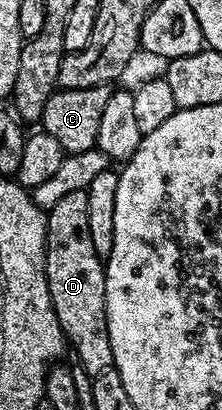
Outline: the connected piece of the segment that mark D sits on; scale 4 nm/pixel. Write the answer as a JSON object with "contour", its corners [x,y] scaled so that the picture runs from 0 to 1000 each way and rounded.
{"contour":[[[333,463],[216,510],[203,539],[203,666],[212,707],[230,707],[230,737],[266,776],[266,795],[320,859],[347,866],[342,885],[405,912],[509,895],[500,824],[482,815],[482,756],[473,754],[473,646],[464,627],[428,620],[410,590],[410,561],[392,544],[392,473],[383,463]]]}

